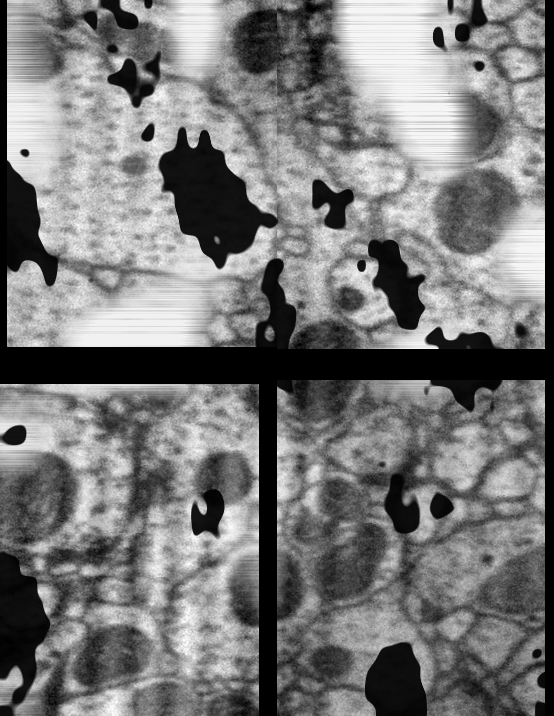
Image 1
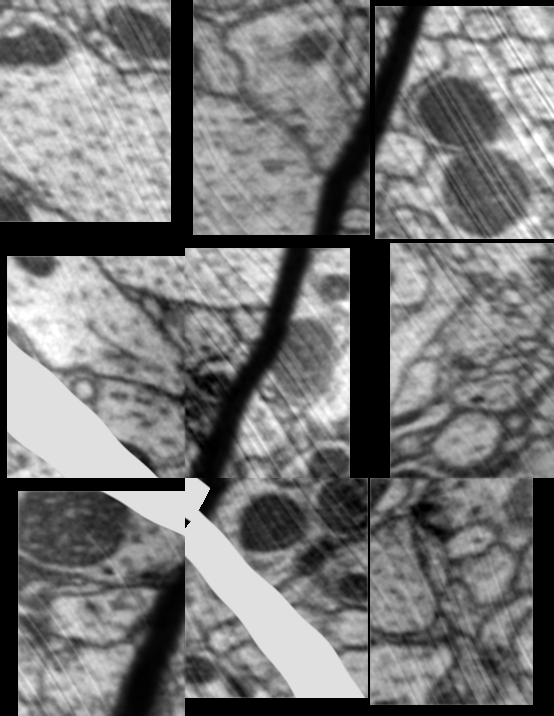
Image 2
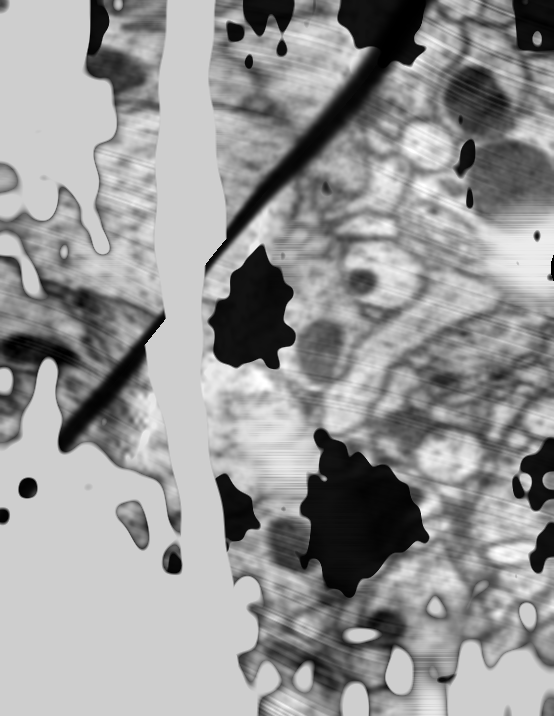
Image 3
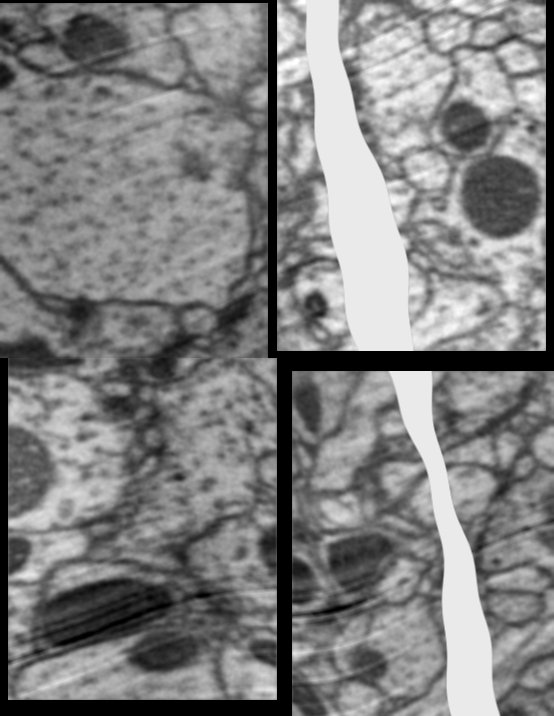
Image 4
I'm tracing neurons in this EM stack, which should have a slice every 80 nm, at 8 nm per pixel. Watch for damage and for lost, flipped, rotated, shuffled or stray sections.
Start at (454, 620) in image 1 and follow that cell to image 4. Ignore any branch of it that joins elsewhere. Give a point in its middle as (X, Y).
(523, 580)

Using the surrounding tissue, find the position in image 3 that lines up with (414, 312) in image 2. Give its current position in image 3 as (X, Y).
(398, 316)

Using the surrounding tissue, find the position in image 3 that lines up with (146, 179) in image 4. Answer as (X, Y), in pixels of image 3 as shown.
(145, 193)

